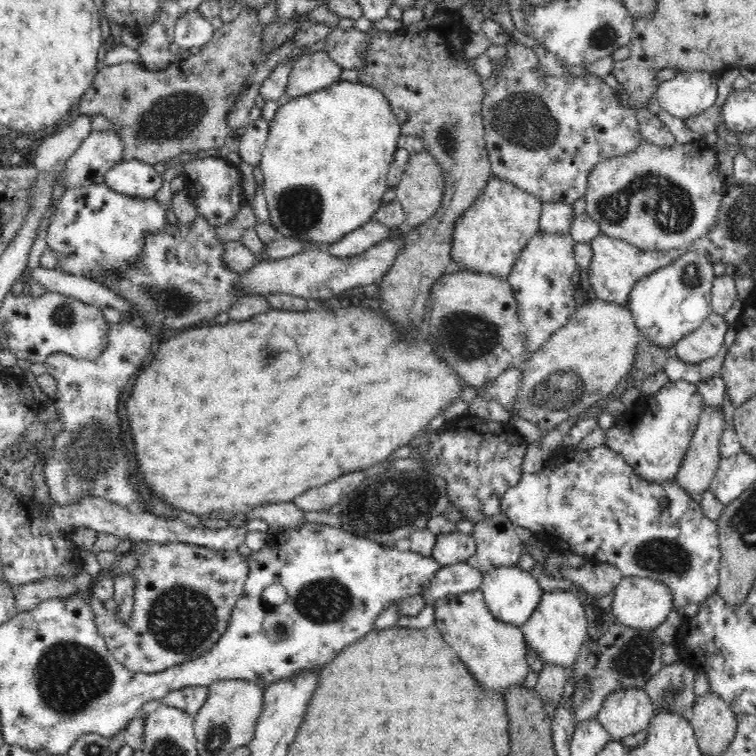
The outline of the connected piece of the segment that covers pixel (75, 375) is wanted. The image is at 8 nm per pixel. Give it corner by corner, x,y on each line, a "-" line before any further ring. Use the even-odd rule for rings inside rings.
129,320
109,326
108,345
95,360
74,359
58,353
48,356
45,362
47,374
54,377
58,391
51,402
59,413
58,424
64,428
55,436
53,447
45,451
45,479
49,495
54,502
67,505
82,497
94,496
112,501
122,507
138,507
138,490
129,484
130,472
134,472
134,442
126,436
126,420
118,416
120,394
132,377
139,374
144,358
150,354
152,336
146,328
130,324

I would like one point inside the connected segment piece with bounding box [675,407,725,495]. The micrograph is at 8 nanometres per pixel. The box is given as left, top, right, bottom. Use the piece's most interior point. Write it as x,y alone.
701,461

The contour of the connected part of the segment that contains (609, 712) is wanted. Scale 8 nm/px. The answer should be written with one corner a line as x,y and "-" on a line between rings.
626,688
606,697
597,721
606,729
612,741
646,730
655,712
643,688

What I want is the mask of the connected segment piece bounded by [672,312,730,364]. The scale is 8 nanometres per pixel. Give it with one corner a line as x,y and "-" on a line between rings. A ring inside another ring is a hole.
713,312
696,330
678,341
672,354
688,364
712,359
724,346
724,336
729,327
722,316

